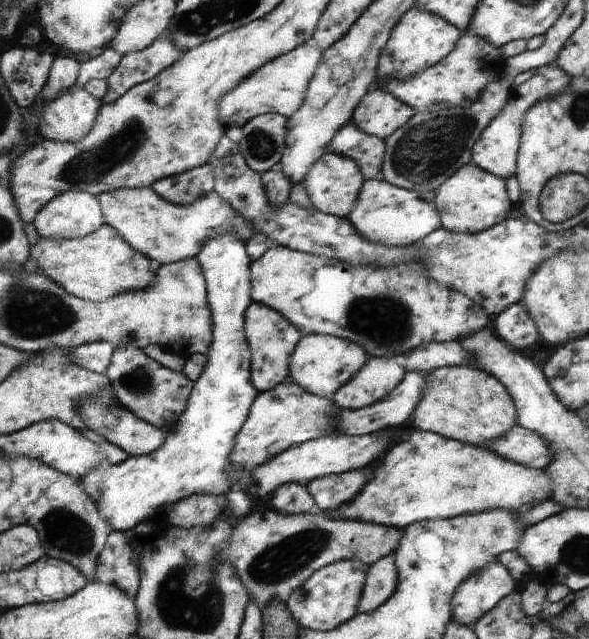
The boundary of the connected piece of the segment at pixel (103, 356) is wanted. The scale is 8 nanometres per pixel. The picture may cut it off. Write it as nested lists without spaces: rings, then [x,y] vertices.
[[[106,341],[93,342],[82,344],[72,352],[71,359],[78,366],[83,366],[92,372],[105,374],[111,365],[115,347]]]

